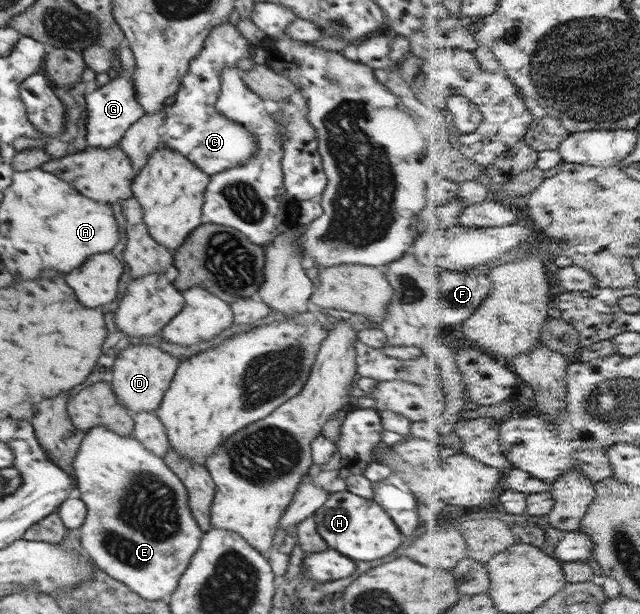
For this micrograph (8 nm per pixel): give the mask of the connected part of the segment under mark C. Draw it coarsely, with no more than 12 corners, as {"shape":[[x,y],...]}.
{"shape":[[229,21],[190,60],[162,144],[209,176],[244,165],[254,132],[215,108],[222,69],[250,63]]}

